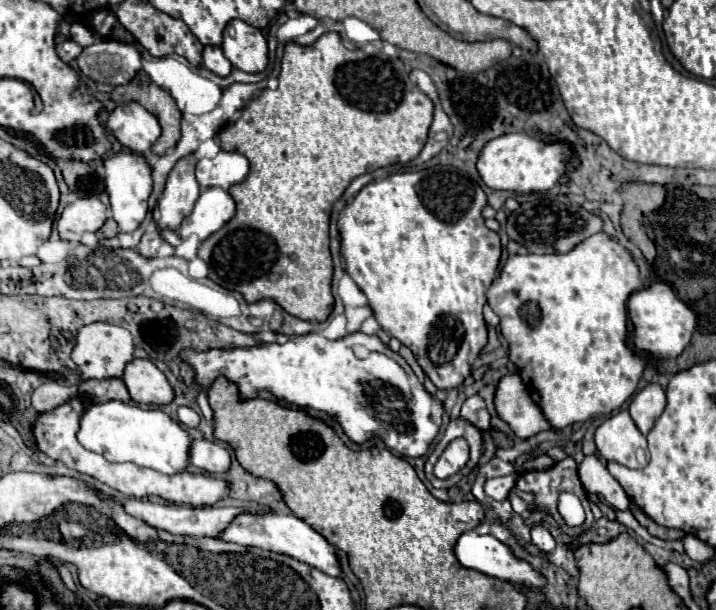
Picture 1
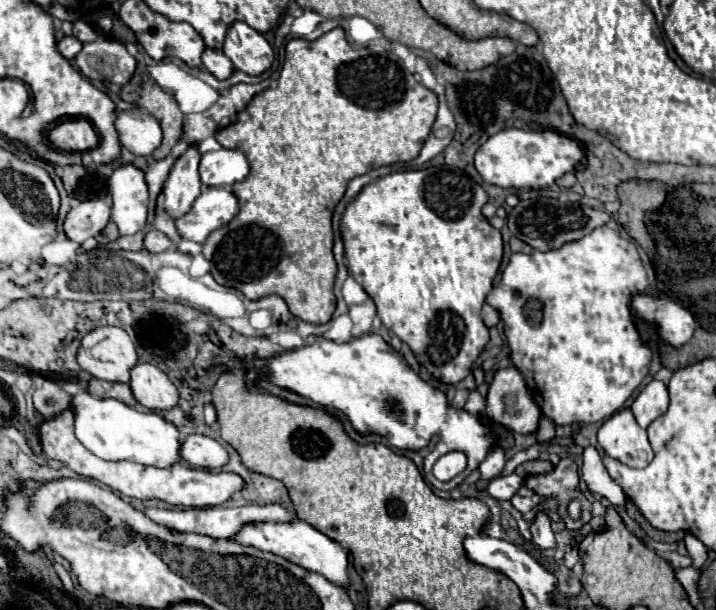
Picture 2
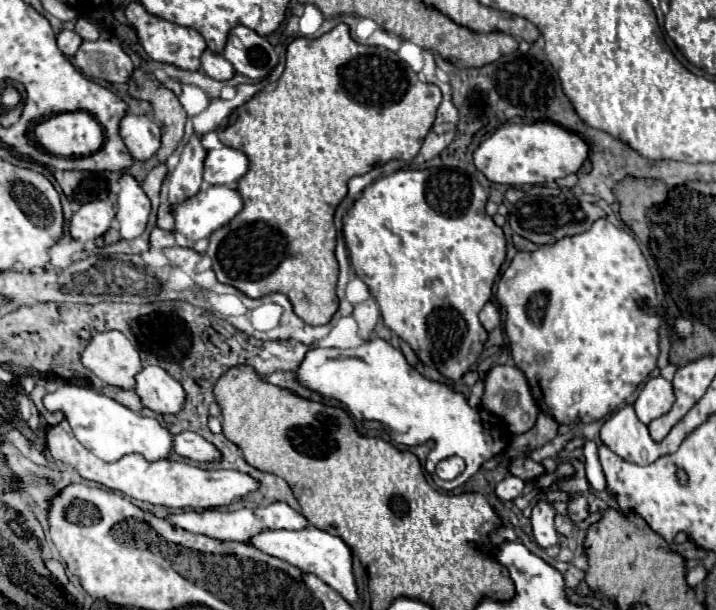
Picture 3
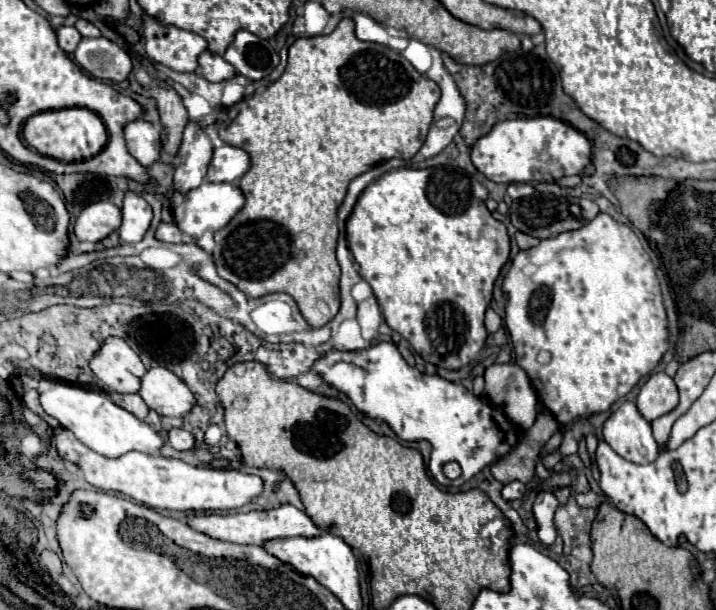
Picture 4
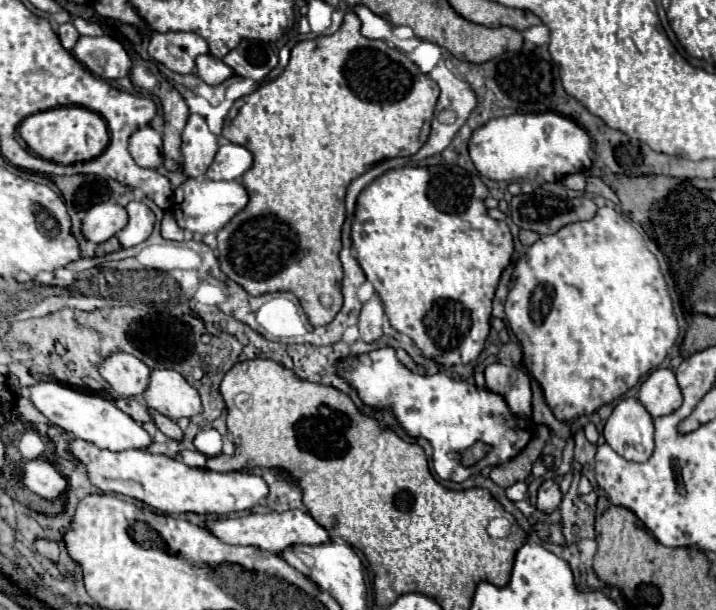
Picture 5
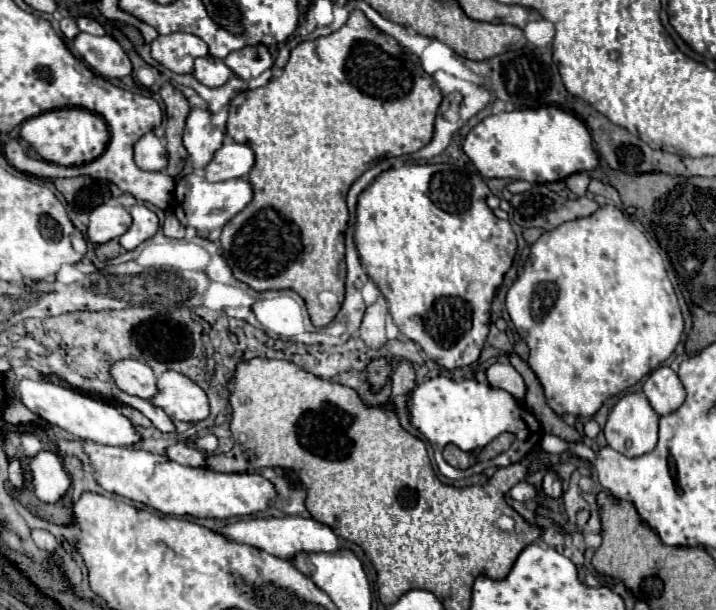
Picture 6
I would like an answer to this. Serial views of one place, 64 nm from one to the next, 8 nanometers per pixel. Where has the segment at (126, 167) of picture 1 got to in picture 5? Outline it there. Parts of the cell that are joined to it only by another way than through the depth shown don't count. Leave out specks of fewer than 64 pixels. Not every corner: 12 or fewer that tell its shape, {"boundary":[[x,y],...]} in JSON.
{"boundary":[[130,202],[128,226],[118,232],[124,248],[152,234],[156,216],[144,202]]}

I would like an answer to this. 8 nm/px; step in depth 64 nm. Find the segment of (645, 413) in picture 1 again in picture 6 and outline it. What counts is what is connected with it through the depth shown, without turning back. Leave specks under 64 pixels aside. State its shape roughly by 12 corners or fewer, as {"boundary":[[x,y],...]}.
{"boundary":[[670,366],[656,368],[642,392],[660,416],[684,402],[684,384]]}

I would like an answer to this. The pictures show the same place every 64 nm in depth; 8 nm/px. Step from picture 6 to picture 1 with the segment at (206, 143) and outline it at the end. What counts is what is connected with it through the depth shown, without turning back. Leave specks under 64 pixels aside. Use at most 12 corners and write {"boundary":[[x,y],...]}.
{"boundary":[[184,156],[168,174],[158,228],[178,228],[200,186]]}

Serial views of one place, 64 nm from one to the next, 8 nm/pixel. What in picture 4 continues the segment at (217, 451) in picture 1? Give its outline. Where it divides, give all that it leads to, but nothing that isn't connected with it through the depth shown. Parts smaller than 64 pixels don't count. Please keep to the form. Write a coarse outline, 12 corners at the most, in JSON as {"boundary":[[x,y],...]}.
{"boundary":[[182,428],[168,430],[168,442],[176,450],[190,450],[194,436]]}

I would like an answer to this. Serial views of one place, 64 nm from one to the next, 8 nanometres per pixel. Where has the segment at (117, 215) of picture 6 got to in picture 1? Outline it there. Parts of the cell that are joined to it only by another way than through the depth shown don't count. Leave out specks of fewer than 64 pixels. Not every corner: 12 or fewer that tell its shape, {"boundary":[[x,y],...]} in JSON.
{"boundary":[[78,198],[58,220],[62,240],[80,242],[98,232],[108,208],[96,198]]}

